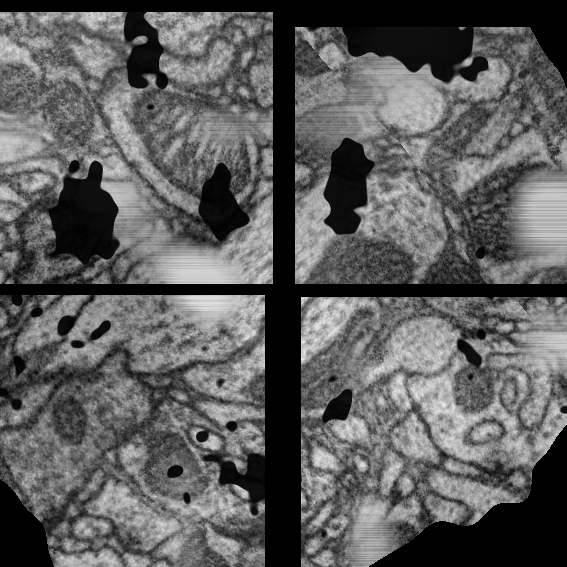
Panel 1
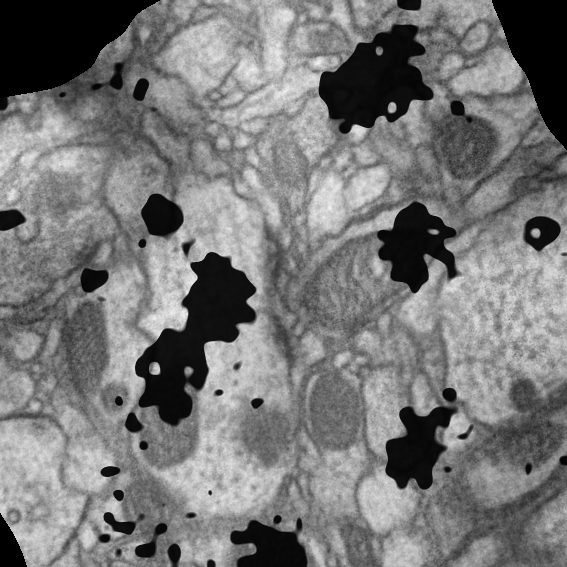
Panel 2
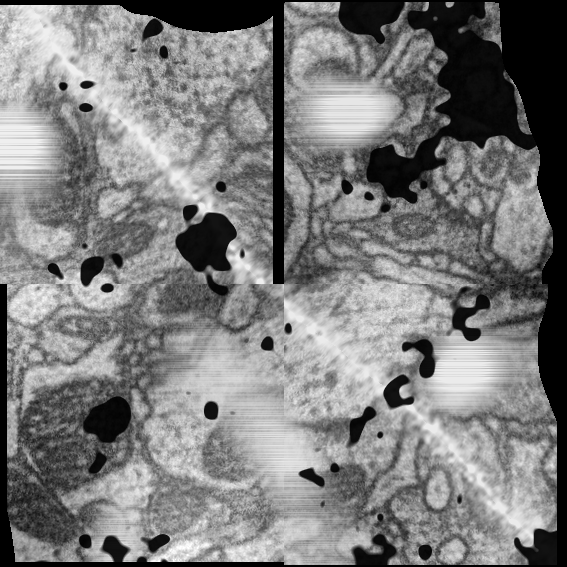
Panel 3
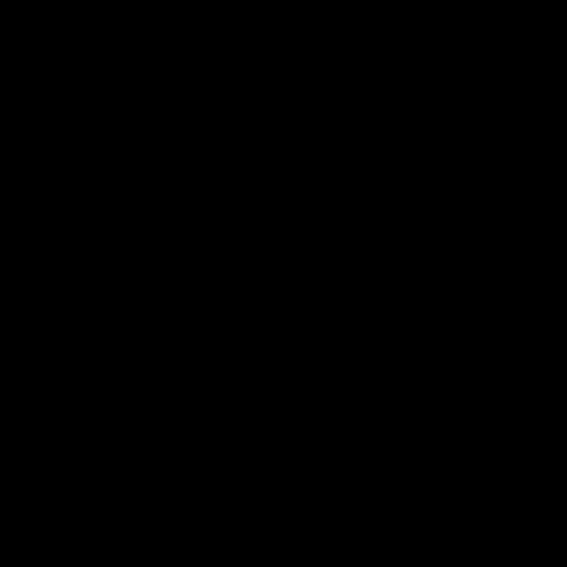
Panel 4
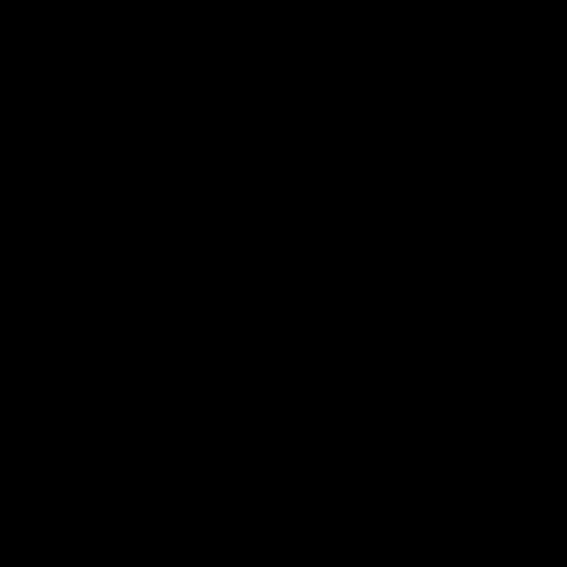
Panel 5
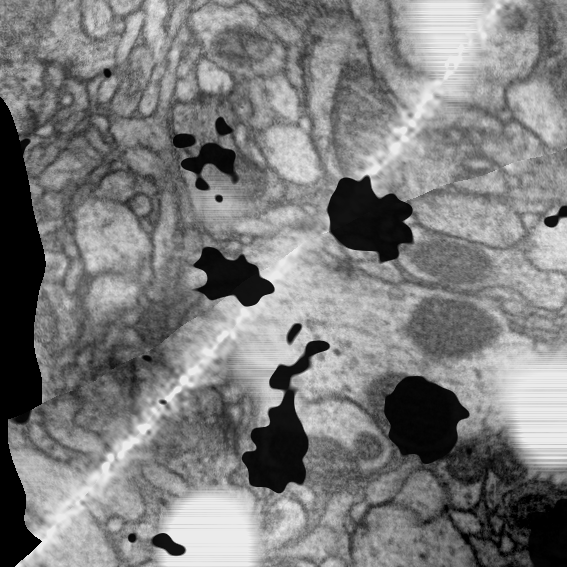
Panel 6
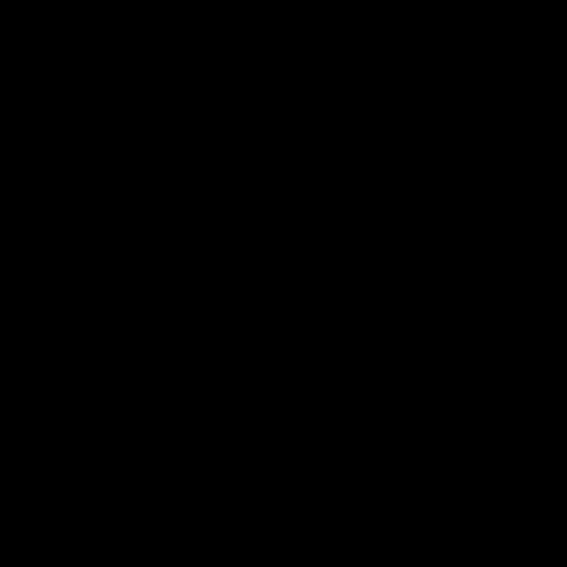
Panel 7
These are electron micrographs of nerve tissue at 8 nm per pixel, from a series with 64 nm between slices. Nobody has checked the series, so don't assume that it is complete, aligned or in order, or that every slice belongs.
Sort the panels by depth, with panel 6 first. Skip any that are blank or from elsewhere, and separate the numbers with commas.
6, 2, 1, 3

